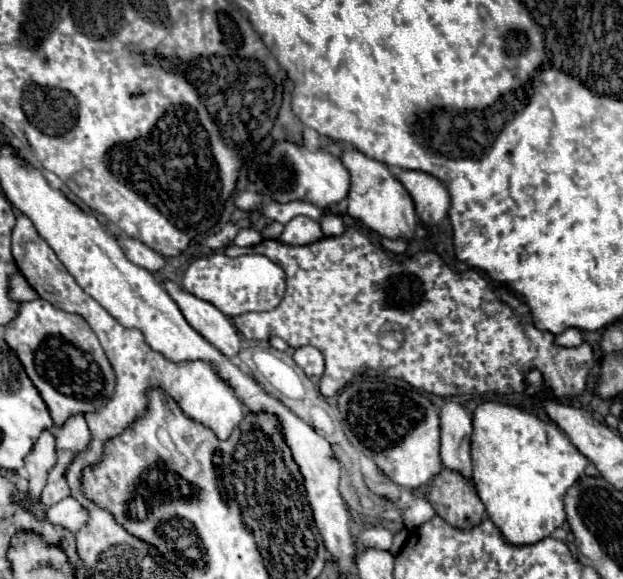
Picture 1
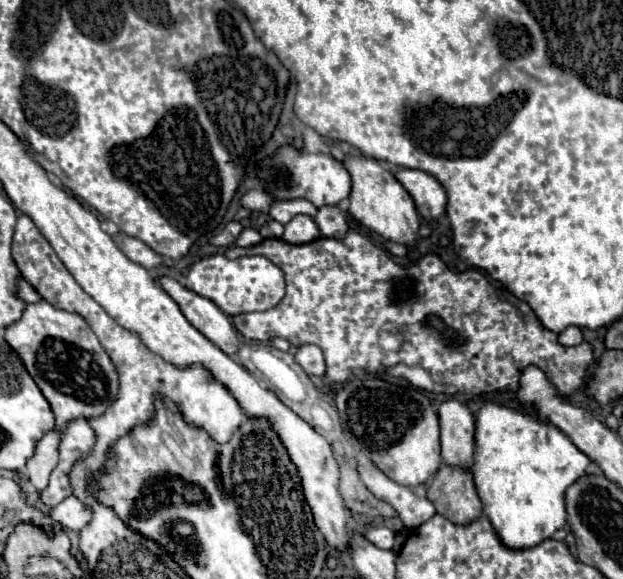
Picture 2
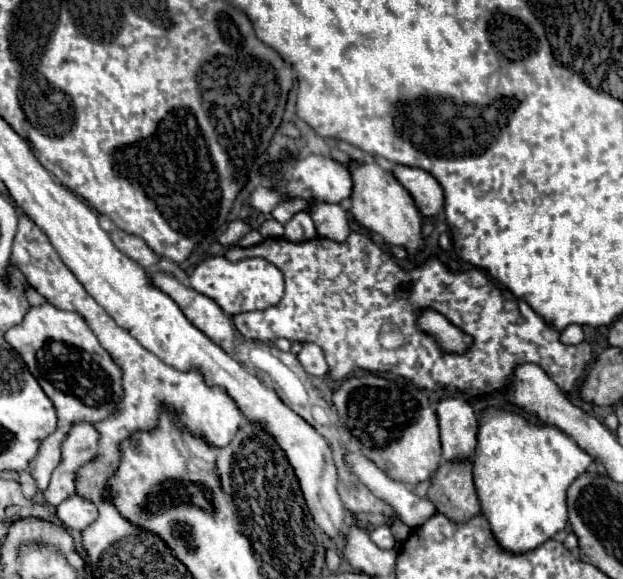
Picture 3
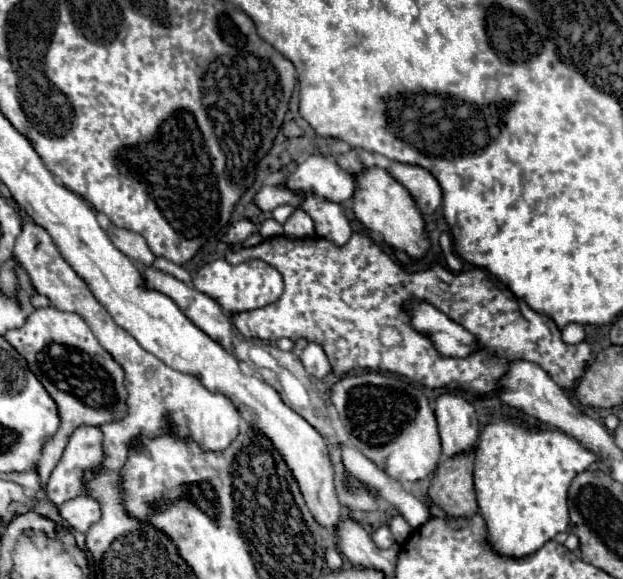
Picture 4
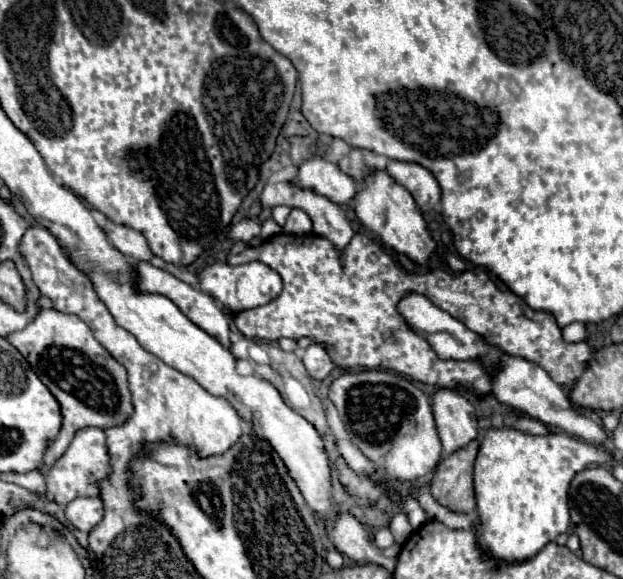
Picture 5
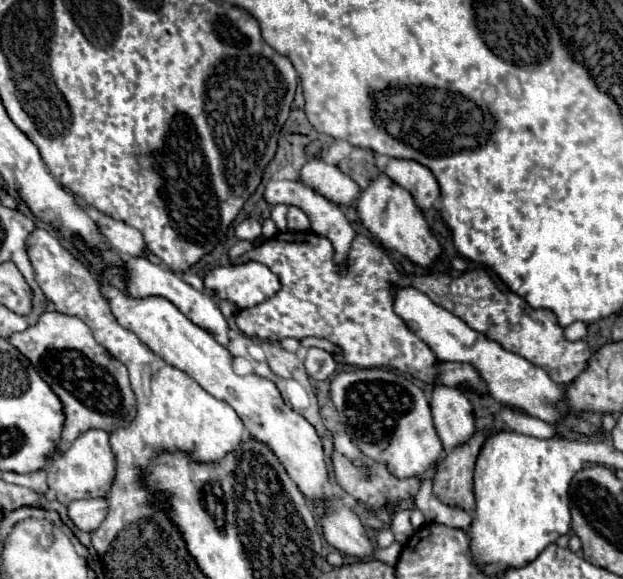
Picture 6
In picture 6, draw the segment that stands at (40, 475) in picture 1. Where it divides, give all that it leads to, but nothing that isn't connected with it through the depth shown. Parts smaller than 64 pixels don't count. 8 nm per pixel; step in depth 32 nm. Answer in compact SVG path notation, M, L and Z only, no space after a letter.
M44 312L36 326L12 334L8 342L32 362L36 372L40 372L40 376L64 404L66 424L62 442L58 446L60 452L64 452L68 444L90 428L112 432L130 426L130 422L136 418L136 396L128 380L128 368L92 338L90 328L80 318Z

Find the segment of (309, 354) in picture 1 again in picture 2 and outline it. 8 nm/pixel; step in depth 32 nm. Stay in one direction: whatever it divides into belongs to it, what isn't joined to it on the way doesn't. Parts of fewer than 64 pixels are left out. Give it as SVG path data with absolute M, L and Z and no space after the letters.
M304 344L300 346L298 354L296 354L296 362L304 368L306 374L312 376L324 376L326 372L326 362L324 362L324 354L318 346L314 344Z

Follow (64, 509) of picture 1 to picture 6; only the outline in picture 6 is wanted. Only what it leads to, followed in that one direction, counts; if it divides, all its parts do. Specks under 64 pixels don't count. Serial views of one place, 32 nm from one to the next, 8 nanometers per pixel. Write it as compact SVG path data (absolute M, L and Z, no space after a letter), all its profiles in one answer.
M106 498L74 500L68 506L68 516L84 532L92 532L92 530L100 528L100 524L104 522L106 514L108 514L108 502L106 502Z

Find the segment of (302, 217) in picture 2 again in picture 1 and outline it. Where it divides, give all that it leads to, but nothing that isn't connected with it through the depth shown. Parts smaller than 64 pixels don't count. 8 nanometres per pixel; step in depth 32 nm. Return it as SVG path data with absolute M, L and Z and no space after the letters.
M296 216L292 218L280 240L284 240L284 244L292 244L292 246L298 246L298 244L312 244L312 240L320 240L322 238L322 230L320 230L320 224L314 222L312 218L308 216Z

